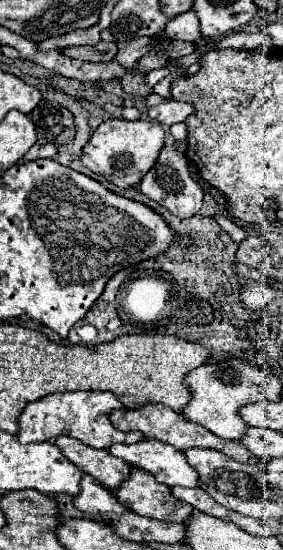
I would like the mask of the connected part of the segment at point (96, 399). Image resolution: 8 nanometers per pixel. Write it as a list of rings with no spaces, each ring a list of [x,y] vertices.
[[[75,391],[75,393],[57,393],[47,395],[39,401],[29,403],[23,413],[19,415],[19,443],[35,443],[35,441],[51,441],[59,435],[73,437],[93,449],[109,449],[115,443],[137,443],[145,435],[131,431],[123,433],[115,429],[109,421],[109,415],[113,409],[125,409],[123,403],[111,393],[111,391]]]

